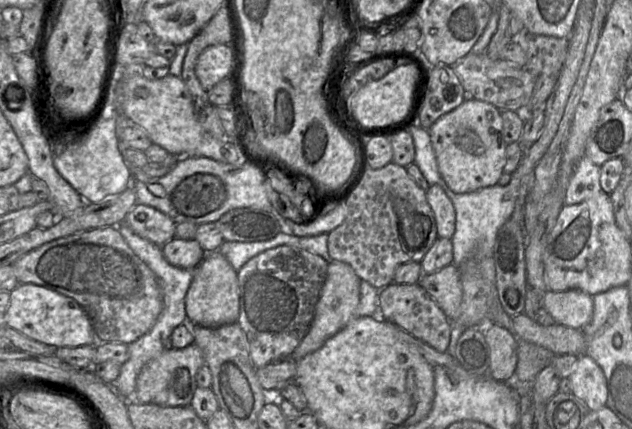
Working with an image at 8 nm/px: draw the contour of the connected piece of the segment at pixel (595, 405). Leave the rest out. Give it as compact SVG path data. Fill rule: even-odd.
M581 355L573 373L568 377L572 394L577 397L589 411L596 411L606 406L608 386L601 367L589 356Z

